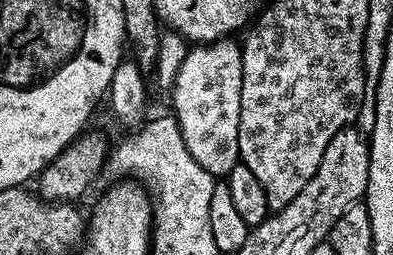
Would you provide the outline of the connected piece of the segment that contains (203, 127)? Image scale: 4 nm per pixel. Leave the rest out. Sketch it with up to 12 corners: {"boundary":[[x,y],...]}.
{"boundary":[[192,47],[169,89],[189,153],[240,163],[243,50]]}

